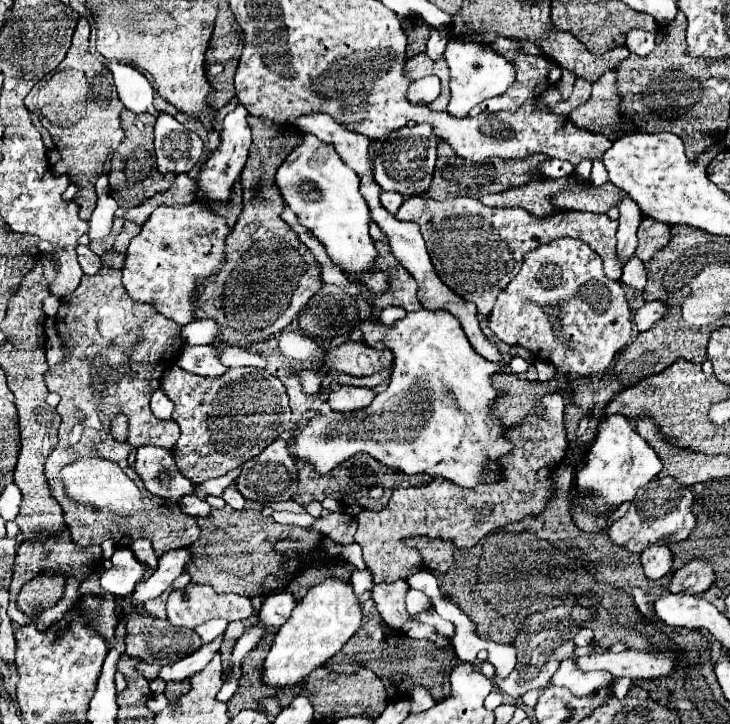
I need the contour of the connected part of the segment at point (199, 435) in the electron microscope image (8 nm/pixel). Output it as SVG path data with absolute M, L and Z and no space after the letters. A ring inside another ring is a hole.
M171 366L169 374L161 380L161 390L175 404L173 420L181 428L181 438L173 448L175 462L193 484L201 484L209 478L223 476L239 466L243 466L249 458L257 456L265 446L269 446L289 424L291 408L285 386L281 380L267 370L251 370L251 368L229 368L223 378L203 378L199 374L191 374L179 366Z

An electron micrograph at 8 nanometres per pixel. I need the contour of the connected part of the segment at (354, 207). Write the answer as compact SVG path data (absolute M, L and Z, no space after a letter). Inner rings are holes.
M303 132L301 144L295 146L291 156L287 156L279 166L275 180L285 204L325 246L327 254L337 266L341 266L347 274L359 276L371 288L372 294L382 294L389 288L389 278L385 274L369 272L377 252L369 236L369 206L359 194L359 176L343 164L331 144L325 144L313 134Z

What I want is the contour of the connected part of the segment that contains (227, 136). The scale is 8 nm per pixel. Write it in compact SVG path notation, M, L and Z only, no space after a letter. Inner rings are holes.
M237 104L233 112L229 112L225 118L223 118L223 126L221 126L221 142L219 142L219 148L215 152L209 154L209 158L205 160L203 168L201 168L201 174L197 178L197 198L201 200L207 200L207 202L225 202L229 200L229 194L231 194L231 188L235 184L235 180L239 178L243 166L245 166L245 160L247 160L247 150L251 146L251 130L249 130L249 124L247 124L247 108L243 104Z

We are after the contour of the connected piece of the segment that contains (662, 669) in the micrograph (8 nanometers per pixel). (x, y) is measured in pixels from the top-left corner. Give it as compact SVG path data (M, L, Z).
M625 650L619 654L613 652L599 652L591 656L575 658L575 664L583 672L593 670L607 670L613 676L629 676L631 680L637 678L659 678L667 676L675 666L675 658L667 654L647 654L637 650Z

